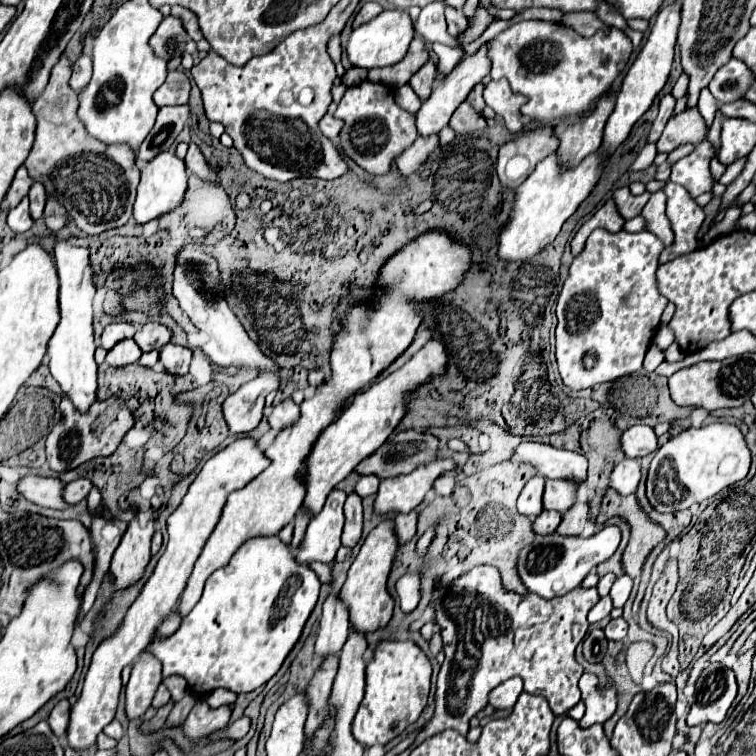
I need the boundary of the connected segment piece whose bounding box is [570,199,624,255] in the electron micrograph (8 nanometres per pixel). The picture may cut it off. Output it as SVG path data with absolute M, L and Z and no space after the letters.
M608 199L608 201L578 229L578 233L574 235L574 239L572 239L572 243L570 243L574 255L578 255L578 253L582 251L588 235L590 235L594 229L598 229L598 227L604 227L604 229L608 229L610 233L622 231L622 227L624 227L624 217L618 213L618 207L616 207L614 199Z

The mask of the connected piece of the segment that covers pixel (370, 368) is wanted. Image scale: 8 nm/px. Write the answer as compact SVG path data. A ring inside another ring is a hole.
M428 231L426 235L418 237L418 241L406 245L402 251L398 251L398 255L394 255L394 259L390 259L390 263L386 263L386 267L382 267L380 285L384 285L386 291L378 295L372 303L368 303L368 307L352 307L348 317L342 321L344 331L336 337L330 355L332 373L314 397L304 399L304 403L300 405L300 421L294 427L286 427L284 431L280 431L274 443L266 449L266 455L270 455L272 465L258 477L254 477L244 489L238 489L230 495L222 511L222 519L218 521L216 529L206 541L188 577L186 589L180 595L176 611L180 617L190 613L190 609L198 603L202 595L206 579L218 567L228 565L230 557L240 549L242 543L254 537L274 537L292 521L306 495L306 489L296 479L296 473L302 469L302 461L310 453L314 439L318 439L320 431L334 421L344 399L364 389L412 343L412 337L422 321L420 313L416 313L414 309L414 301L440 299L446 291L454 289L460 283L468 267L470 247L454 243L448 235L436 231Z

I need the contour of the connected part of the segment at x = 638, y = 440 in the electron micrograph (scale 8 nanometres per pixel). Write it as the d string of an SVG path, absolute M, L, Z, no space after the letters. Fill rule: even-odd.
M632 425L622 435L622 451L628 457L644 457L658 447L658 437L650 425Z

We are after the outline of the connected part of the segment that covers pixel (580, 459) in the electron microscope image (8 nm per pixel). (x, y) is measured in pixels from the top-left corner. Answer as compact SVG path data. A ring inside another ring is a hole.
M524 441L514 449L512 459L530 463L546 479L560 479L560 477L574 477L578 481L586 479L588 459L578 451L556 449L550 443Z

